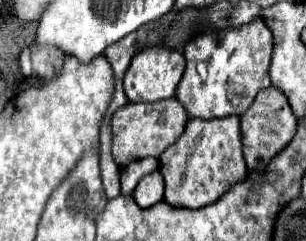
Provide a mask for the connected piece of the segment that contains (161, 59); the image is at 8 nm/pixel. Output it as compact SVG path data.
M150 47L134 55L126 75L124 75L124 91L132 103L138 101L162 101L176 95L176 87L182 79L186 61L182 51L178 49L164 49L164 47Z

